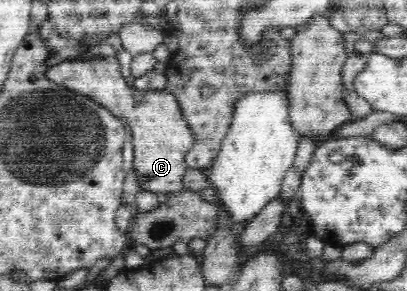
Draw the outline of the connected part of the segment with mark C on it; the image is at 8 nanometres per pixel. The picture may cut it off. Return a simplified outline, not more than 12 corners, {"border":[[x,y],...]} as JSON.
{"border":[[119,60],[64,61],[49,80],[129,123],[139,189],[185,189],[195,141],[177,98],[127,86]]}

